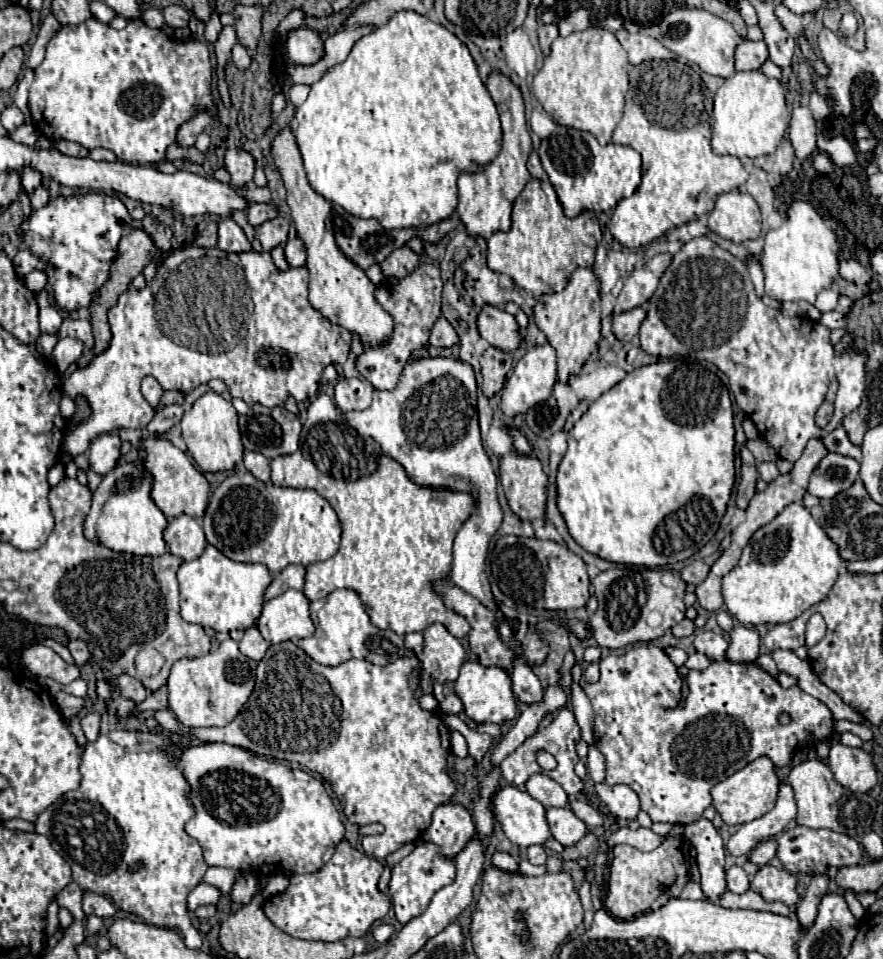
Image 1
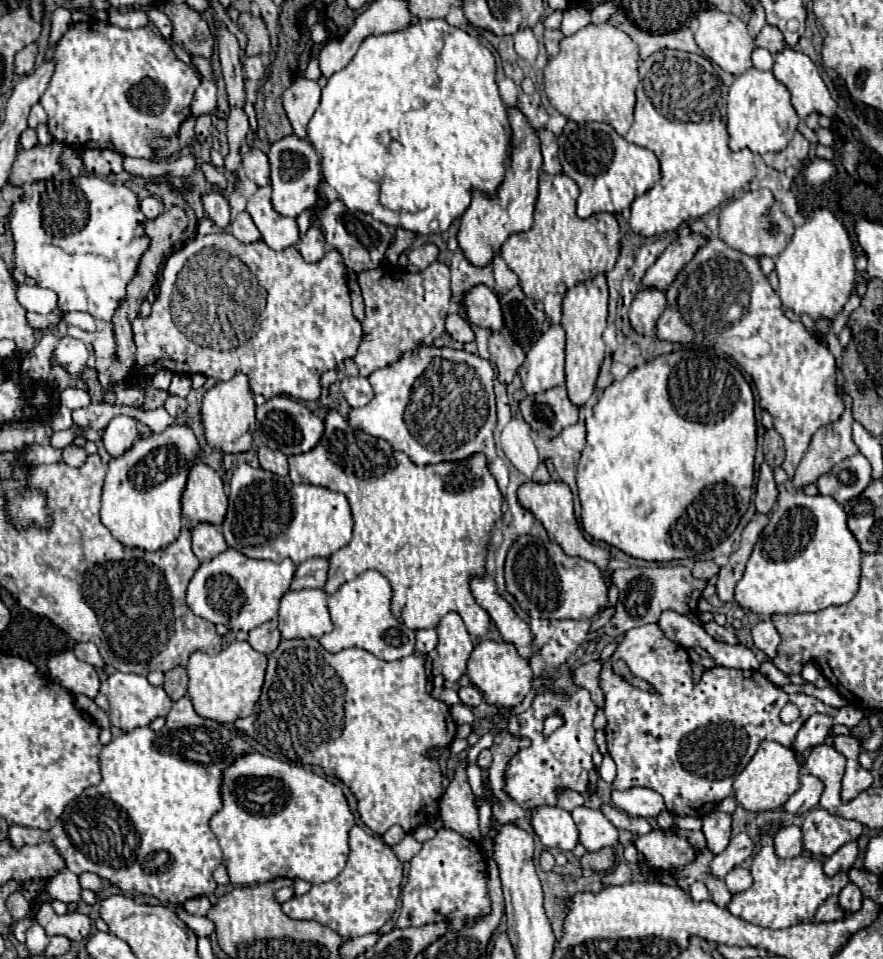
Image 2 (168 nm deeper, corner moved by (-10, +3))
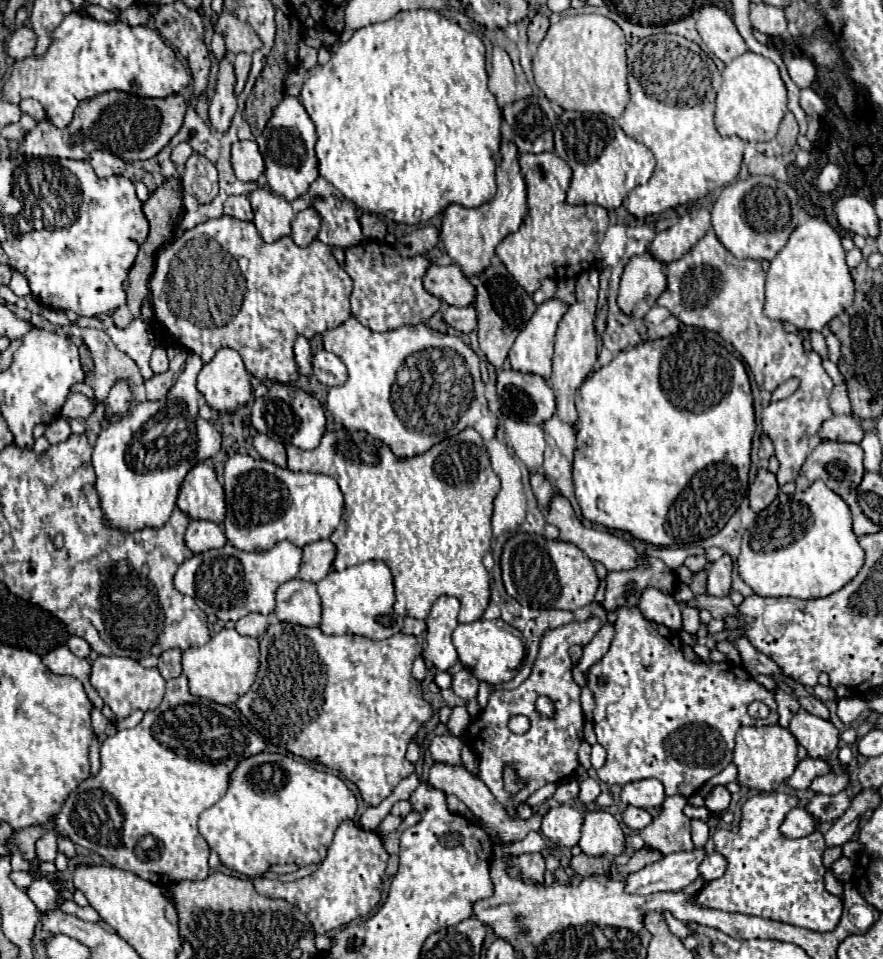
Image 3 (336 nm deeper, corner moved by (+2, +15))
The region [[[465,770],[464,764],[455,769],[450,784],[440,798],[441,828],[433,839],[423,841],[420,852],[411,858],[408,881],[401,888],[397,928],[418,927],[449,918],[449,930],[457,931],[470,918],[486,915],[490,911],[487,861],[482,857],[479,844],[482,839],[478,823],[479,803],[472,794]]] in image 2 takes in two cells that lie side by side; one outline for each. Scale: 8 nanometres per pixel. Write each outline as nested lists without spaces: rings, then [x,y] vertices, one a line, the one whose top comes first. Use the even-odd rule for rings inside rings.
[[[461,764],[455,769],[444,794],[439,801],[441,828],[452,829],[469,841],[481,842],[478,801],[469,785],[466,767]]]
[[[440,828],[433,839],[422,843],[420,852],[411,858],[408,881],[401,888],[397,928],[418,927],[449,918],[449,930],[457,931],[465,926],[470,918],[488,914],[491,902],[487,892],[487,861],[482,857],[479,842],[469,841],[452,829]]]

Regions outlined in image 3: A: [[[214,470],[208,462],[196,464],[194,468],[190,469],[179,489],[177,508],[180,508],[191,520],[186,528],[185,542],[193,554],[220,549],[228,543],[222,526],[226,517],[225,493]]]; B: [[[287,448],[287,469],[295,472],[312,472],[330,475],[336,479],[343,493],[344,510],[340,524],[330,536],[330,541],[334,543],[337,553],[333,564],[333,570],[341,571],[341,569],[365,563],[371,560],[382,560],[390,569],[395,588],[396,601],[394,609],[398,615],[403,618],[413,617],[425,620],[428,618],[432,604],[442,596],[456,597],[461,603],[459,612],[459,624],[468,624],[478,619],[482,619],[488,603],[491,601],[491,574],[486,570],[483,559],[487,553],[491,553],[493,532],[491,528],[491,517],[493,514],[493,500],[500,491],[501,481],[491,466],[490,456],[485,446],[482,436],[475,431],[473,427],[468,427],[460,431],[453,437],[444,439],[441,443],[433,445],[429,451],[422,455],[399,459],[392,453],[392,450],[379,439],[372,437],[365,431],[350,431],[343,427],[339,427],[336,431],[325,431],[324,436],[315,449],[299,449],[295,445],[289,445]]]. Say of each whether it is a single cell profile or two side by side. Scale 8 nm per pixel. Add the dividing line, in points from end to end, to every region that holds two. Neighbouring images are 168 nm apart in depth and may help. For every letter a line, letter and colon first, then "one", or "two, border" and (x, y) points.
A: two, border (191, 520), (212, 520), (221, 525)
B: one

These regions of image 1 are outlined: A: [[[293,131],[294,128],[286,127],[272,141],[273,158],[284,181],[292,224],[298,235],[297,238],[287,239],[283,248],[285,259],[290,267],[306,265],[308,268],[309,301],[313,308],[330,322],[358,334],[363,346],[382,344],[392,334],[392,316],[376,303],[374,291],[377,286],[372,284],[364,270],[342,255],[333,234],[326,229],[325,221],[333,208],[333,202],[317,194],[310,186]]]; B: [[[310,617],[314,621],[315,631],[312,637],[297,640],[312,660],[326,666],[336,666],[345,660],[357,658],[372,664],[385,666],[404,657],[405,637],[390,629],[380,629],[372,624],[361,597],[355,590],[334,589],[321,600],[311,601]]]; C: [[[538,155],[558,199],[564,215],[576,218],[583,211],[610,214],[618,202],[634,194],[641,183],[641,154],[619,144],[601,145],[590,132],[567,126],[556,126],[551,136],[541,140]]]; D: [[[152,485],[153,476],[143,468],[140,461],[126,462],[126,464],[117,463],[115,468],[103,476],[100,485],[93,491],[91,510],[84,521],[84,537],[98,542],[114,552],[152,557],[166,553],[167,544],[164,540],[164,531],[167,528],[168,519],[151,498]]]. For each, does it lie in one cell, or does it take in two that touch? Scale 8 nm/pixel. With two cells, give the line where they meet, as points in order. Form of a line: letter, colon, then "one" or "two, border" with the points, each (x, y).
A: two, border (298, 237), (303, 241), (305, 247), (305, 264)
B: one
C: one
D: one

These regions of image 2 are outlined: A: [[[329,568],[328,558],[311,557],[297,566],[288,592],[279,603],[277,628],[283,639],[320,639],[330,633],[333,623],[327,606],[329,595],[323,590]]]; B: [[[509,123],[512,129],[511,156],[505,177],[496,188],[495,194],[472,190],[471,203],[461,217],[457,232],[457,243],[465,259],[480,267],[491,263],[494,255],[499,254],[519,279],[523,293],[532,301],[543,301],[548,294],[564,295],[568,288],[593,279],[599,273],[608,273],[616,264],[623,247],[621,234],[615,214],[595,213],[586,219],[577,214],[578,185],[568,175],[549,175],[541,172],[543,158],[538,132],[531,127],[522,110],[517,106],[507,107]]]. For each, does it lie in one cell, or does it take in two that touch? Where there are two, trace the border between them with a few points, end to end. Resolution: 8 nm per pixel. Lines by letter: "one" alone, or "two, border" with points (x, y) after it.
A: two, border (322, 589), (315, 587), (289, 590)
B: two, border (540, 171), (531, 226), (528, 230), (513, 233), (501, 245), (499, 253)

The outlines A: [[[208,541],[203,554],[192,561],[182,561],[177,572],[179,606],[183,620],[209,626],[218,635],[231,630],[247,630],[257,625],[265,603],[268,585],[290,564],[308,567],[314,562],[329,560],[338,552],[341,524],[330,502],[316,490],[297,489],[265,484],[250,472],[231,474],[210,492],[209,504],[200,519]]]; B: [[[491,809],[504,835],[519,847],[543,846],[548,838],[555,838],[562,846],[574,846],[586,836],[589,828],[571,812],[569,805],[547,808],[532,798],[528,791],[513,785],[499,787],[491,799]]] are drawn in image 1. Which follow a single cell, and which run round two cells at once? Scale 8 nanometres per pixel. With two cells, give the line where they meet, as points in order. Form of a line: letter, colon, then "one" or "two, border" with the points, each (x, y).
A: two, border (208, 543), (211, 543), (226, 556), (236, 561), (263, 563), (274, 575)
B: two, border (546, 809), (545, 818), (552, 836)

